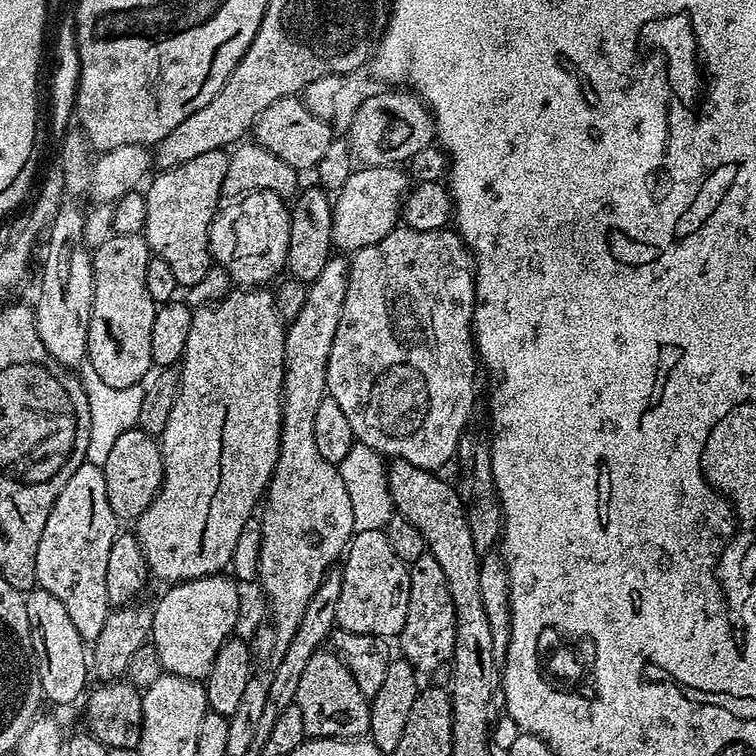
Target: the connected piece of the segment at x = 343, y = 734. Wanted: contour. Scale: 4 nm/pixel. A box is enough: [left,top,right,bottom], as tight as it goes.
[295,650,370,740]

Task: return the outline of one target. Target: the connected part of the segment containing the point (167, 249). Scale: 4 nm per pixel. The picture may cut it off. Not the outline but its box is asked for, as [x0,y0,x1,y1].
[143,150,229,290]

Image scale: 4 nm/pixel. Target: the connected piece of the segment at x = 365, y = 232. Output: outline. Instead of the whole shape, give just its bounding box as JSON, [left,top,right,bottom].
[332,164,410,254]

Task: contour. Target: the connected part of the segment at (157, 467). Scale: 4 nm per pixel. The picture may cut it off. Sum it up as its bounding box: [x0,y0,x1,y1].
[103,426,164,521]

